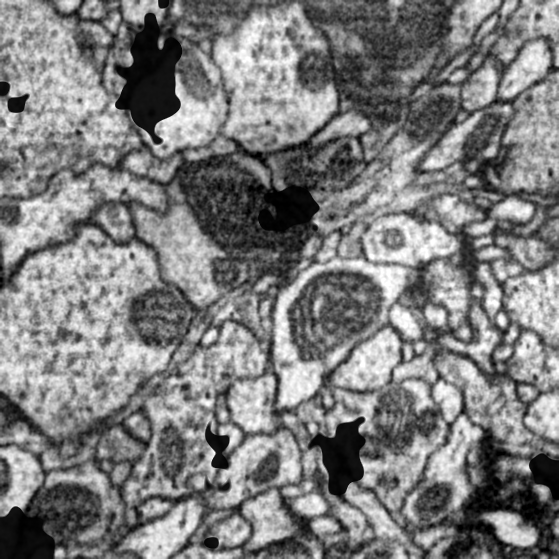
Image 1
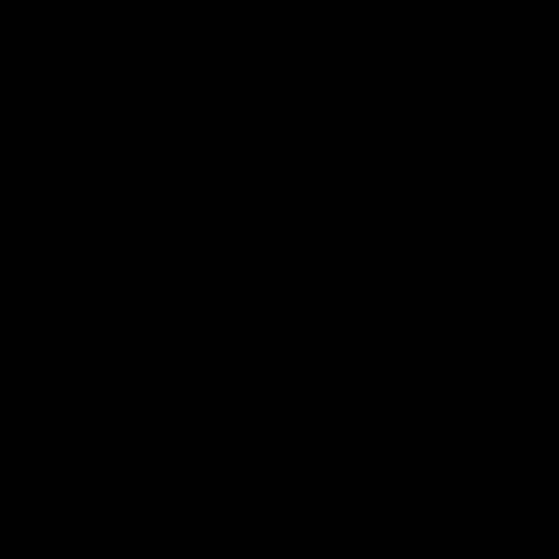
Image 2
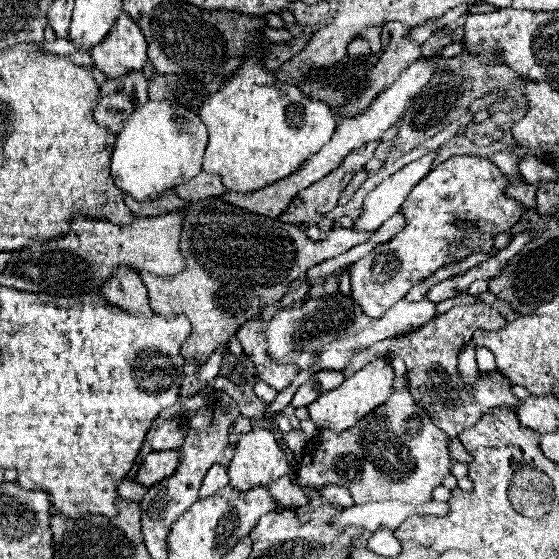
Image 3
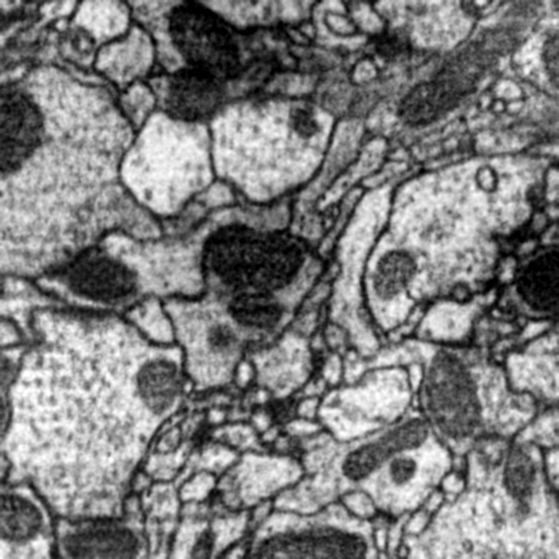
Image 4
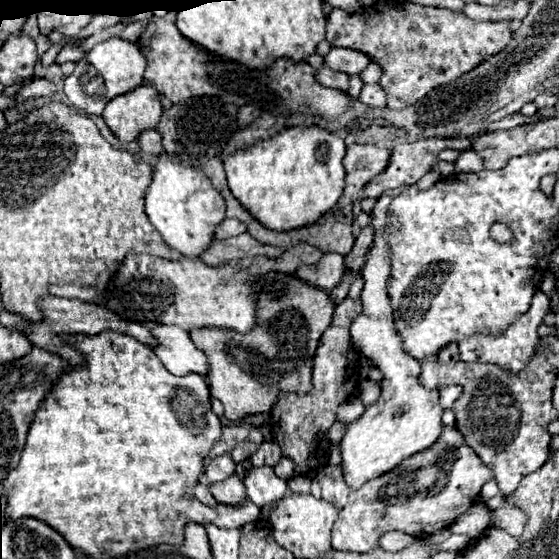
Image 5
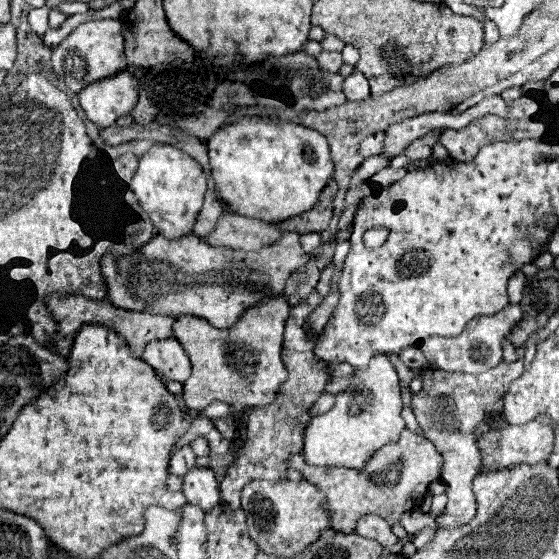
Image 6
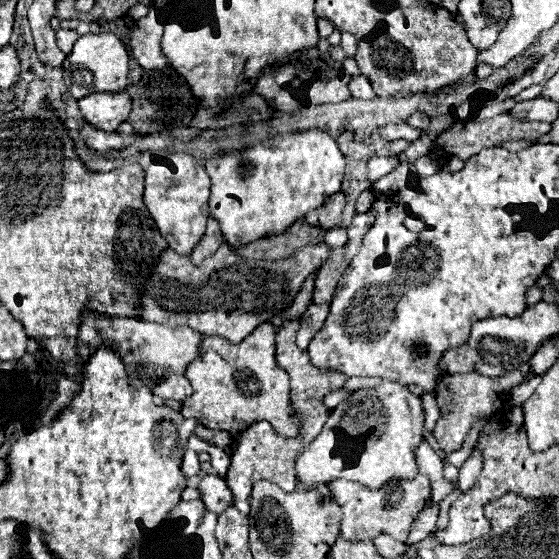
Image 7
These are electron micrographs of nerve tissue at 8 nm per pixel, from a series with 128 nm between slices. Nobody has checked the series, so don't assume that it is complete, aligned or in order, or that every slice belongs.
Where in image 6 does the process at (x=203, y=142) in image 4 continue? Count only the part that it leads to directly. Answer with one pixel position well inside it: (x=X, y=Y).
(x=171, y=186)

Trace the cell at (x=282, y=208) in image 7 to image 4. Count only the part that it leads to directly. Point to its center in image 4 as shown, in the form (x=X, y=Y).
(x=265, y=147)

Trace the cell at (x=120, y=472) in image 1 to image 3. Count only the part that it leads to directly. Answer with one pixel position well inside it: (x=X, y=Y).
(x=130, y=489)

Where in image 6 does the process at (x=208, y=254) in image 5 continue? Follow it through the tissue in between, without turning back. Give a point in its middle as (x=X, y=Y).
(x=244, y=234)

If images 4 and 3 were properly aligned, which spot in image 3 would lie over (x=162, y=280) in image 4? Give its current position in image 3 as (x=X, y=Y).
(x=151, y=275)

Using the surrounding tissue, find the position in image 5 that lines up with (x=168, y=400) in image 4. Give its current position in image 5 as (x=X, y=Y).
(x=199, y=415)

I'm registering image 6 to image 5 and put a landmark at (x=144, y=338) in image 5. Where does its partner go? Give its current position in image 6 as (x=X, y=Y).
(x=120, y=319)

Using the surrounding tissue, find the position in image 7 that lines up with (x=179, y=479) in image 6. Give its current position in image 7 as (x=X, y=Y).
(x=182, y=478)

